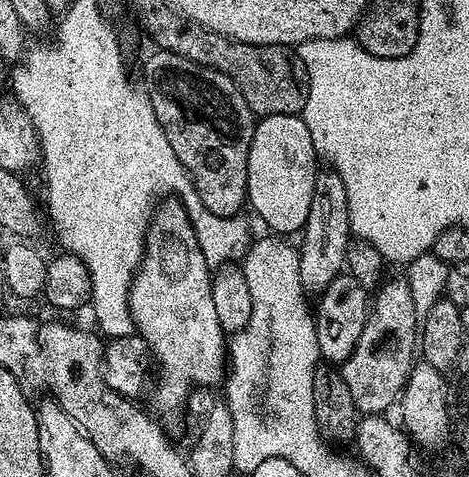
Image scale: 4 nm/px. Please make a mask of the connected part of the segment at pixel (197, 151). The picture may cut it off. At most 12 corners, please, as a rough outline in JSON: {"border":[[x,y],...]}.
{"border":[[166,49],[144,92],[204,207],[247,204],[256,114]]}

